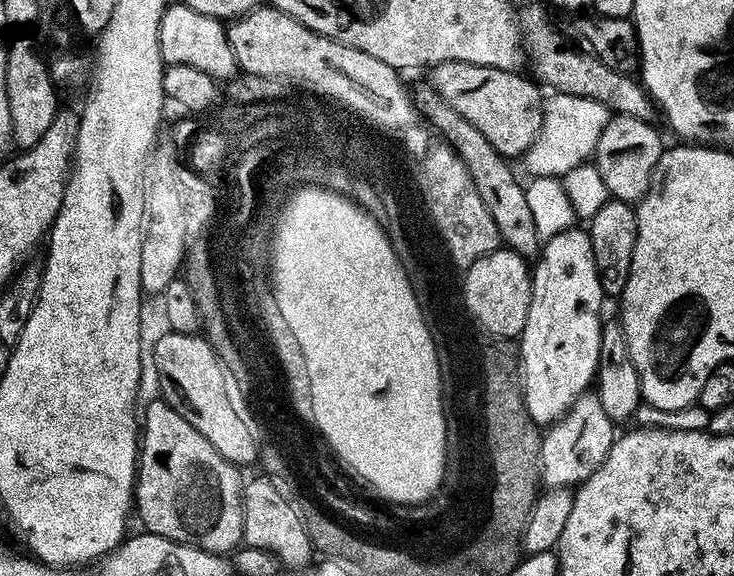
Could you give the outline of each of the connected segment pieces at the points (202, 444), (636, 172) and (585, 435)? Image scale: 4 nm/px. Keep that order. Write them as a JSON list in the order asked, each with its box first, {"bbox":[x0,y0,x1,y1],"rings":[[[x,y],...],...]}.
[{"bbox":[134,398,244,554],"rings":[[[163,398],[152,400],[148,404],[148,409],[142,412],[142,443],[138,448],[138,471],[136,474],[136,487],[134,489],[134,508],[138,513],[140,511],[140,520],[144,523],[143,527],[149,532],[158,534],[162,538],[170,538],[179,544],[194,544],[203,552],[214,552],[217,554],[228,554],[231,548],[241,547],[243,536],[243,520],[244,520],[244,488],[242,481],[240,482],[241,469],[230,463],[226,458],[222,458],[222,454],[218,454],[218,450],[214,450],[214,446],[210,446],[210,442],[206,442],[206,438],[202,438],[202,434],[198,434],[198,430],[194,430],[194,426],[190,426],[190,422],[186,418],[182,418],[182,414],[178,414],[172,409],[172,405]]]},{"bbox":[594,115,665,202],"rings":[[[613,115],[598,138],[594,166],[606,182],[608,195],[613,200],[638,202],[648,192],[658,158],[665,150],[665,141],[660,141],[655,123],[639,120],[633,116]]]},{"bbox":[540,390,618,490],"rings":[[[589,390],[579,396],[574,406],[543,433],[540,456],[540,478],[543,487],[548,490],[568,490],[583,484],[606,462],[606,454],[610,454],[612,441],[618,432],[614,430],[614,422],[606,418],[606,410],[602,410],[602,402],[598,402],[595,391]]]}]

